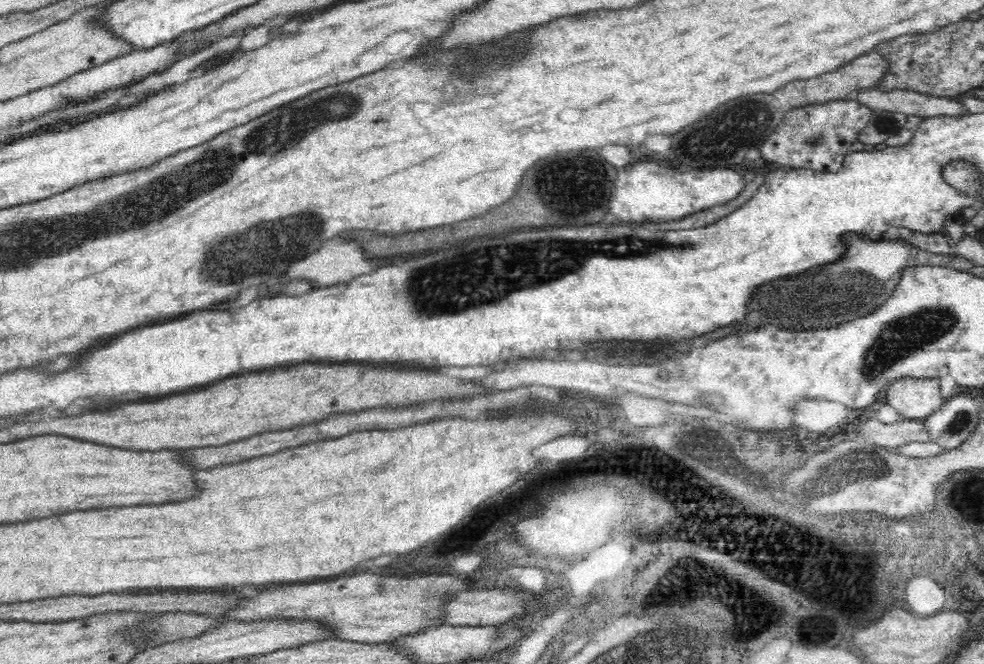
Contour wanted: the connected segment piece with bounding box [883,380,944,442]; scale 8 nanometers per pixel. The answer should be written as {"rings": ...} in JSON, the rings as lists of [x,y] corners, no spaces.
{"rings":[[[904,380],[904,384],[892,384],[892,392],[886,392],[883,400],[898,409],[898,414],[908,422],[916,422],[916,442],[928,442],[929,435],[923,419],[944,404],[938,380]]]}

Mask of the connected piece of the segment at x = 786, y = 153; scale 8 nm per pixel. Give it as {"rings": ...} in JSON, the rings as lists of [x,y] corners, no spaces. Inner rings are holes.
{"rings":[[[853,97],[790,109],[776,132],[772,132],[772,136],[768,136],[768,140],[764,140],[758,149],[764,160],[778,162],[781,166],[836,172],[845,156],[852,152],[852,145],[858,141],[859,134],[868,124],[871,112],[871,108]]]}

